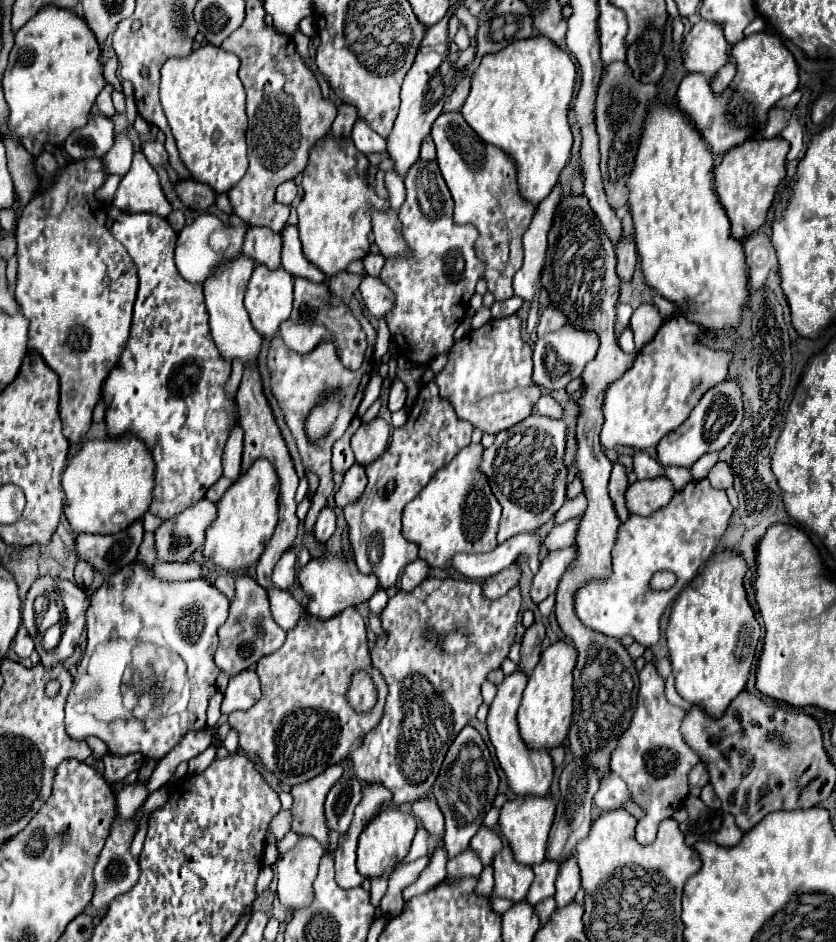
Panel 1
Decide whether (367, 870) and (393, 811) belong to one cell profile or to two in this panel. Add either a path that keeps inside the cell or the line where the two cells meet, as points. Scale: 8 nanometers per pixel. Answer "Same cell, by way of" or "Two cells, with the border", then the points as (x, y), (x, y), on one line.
Same cell, by way of (382, 840)

